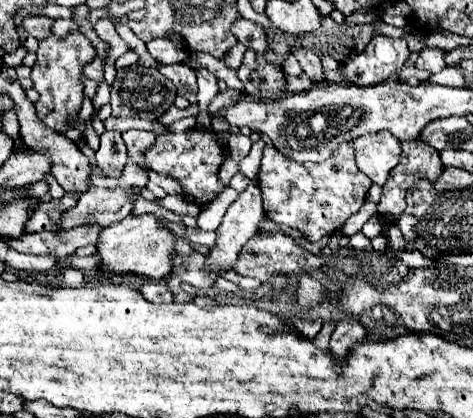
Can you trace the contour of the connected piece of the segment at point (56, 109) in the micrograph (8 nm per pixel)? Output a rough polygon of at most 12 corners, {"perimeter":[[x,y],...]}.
{"perimeter":[[80,32],[40,40],[36,116],[64,134],[82,108],[82,68],[96,50]]}

